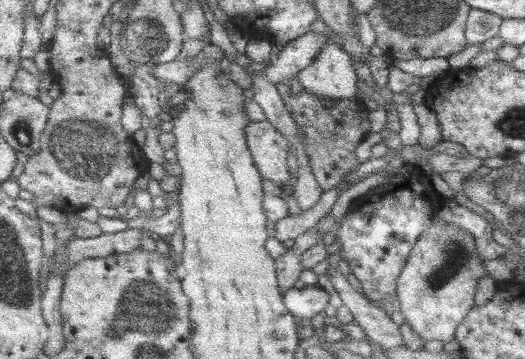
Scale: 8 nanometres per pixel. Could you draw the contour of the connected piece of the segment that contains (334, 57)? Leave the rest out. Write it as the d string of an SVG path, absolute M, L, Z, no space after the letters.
M326 42L314 62L297 74L297 80L308 92L334 103L354 97L356 76L348 54L334 46L334 42Z

